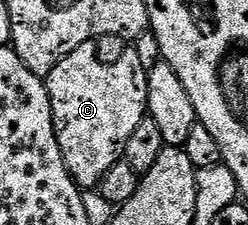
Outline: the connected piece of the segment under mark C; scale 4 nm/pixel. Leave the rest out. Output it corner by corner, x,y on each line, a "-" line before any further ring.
87,42
74,48
74,52
70,52
66,60
59,62
48,73
46,79
58,148
62,152
62,160
66,164
69,176
81,188
99,187
100,178
106,176
106,172
110,172
110,168
114,168
114,164
123,159
126,140
130,140
134,128
142,124
148,112
149,67
144,66
139,52
124,50
117,62
112,62
107,66
106,63
100,62
99,56
96,55
96,48
98,48
96,42

